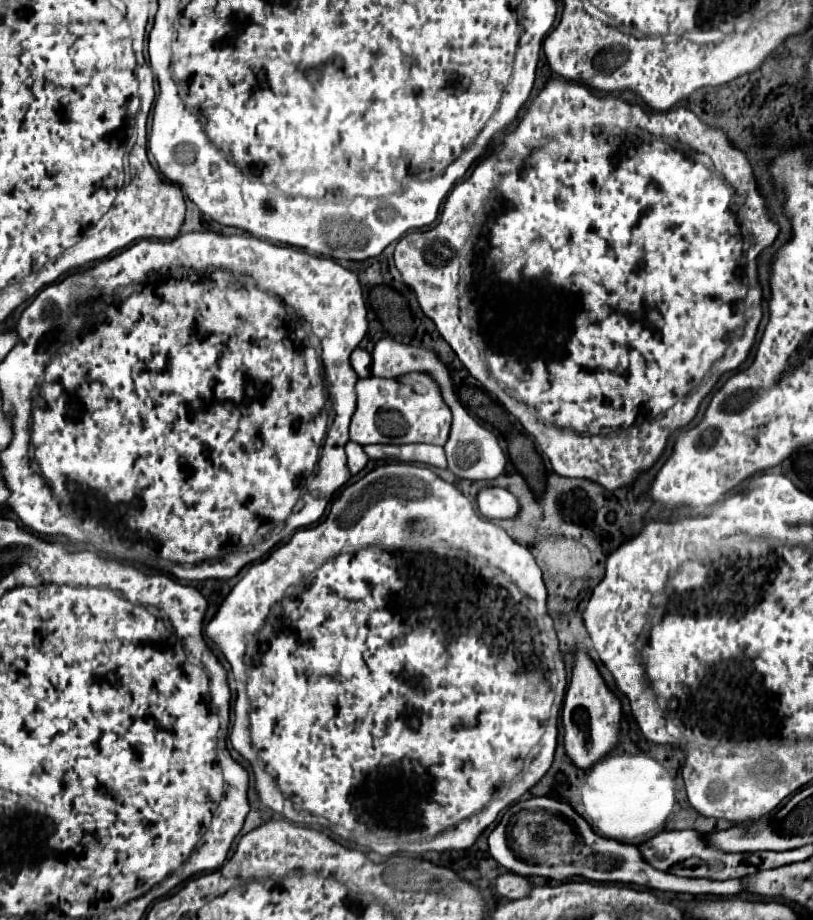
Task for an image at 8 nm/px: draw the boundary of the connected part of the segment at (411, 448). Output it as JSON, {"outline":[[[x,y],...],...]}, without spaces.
{"outline":[[[364,445],[366,455],[372,461],[394,459],[400,463],[426,463],[434,467],[446,467],[444,449],[438,445]]]}

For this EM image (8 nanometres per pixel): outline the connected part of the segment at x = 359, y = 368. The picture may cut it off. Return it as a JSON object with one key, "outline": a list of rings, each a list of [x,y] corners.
{"outline":[[[356,349],[350,355],[350,365],[352,365],[352,369],[356,371],[358,377],[370,377],[370,363],[372,363],[372,357],[364,349]]]}

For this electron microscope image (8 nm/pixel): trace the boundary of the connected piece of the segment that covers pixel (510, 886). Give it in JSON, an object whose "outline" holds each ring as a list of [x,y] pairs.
{"outline":[[[507,872],[498,877],[496,887],[498,887],[498,893],[508,899],[522,899],[522,897],[530,895],[530,889],[534,885],[526,877]]]}

